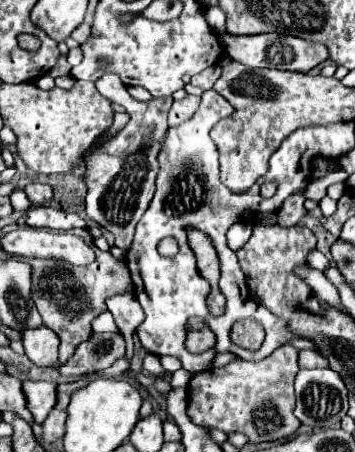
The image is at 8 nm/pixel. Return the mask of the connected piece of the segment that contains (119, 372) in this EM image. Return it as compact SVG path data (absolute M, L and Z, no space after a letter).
M121 357L119 361L115 361L109 369L103 369L103 371L97 371L95 375L99 377L123 377L123 373L129 369L129 361L125 357Z

